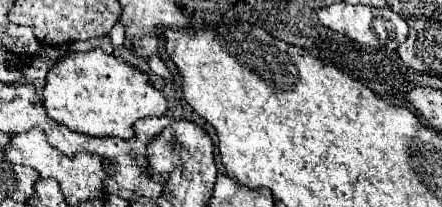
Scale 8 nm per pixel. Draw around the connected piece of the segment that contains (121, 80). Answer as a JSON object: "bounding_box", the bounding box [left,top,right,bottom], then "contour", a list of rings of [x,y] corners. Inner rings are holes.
{"bounding_box":[43,48,167,138],"contour":[[[93,48],[89,52],[71,50],[61,56],[45,76],[43,106],[53,120],[69,126],[75,132],[117,138],[131,138],[131,126],[135,120],[163,116],[167,112],[163,92],[151,86],[145,72],[119,62],[101,48]]]}

